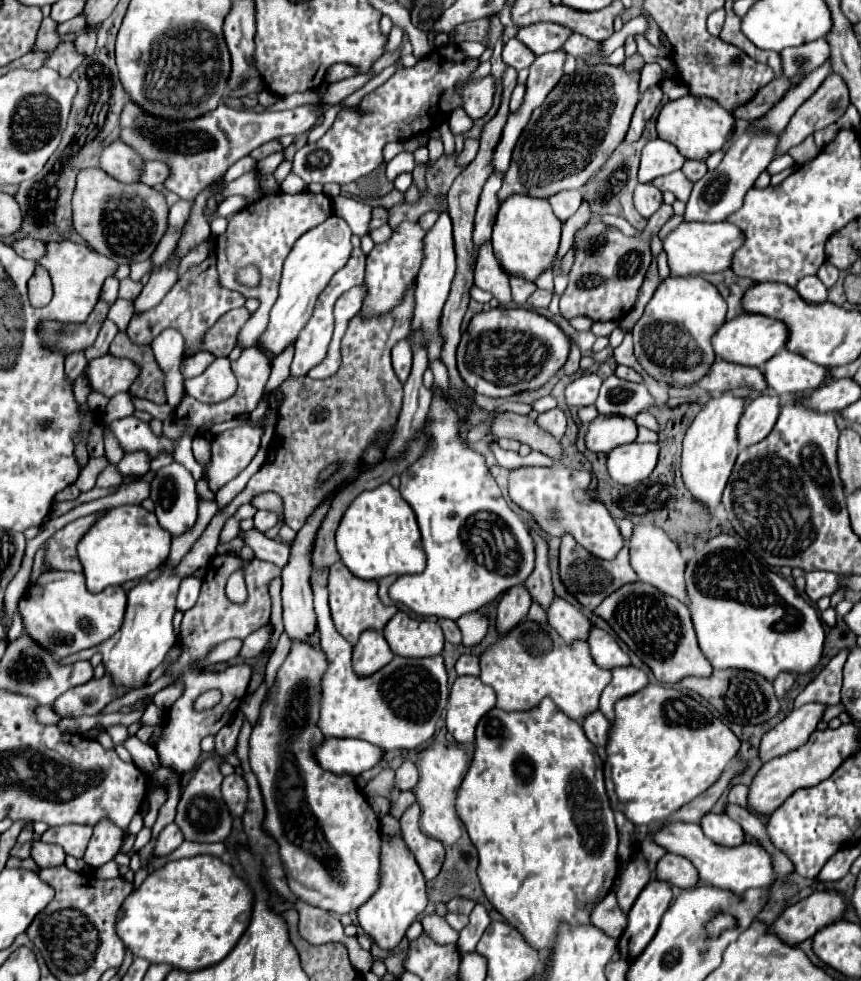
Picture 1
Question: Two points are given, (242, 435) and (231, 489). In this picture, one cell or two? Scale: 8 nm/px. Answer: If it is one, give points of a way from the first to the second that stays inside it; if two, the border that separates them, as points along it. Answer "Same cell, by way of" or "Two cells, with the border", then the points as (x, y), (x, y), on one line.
Two cells, with the border (215, 493), (239, 476), (249, 466), (260, 449), (263, 436)

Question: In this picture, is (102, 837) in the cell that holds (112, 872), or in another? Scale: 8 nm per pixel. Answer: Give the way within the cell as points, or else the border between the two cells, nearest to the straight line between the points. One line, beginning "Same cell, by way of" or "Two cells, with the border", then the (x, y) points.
Two cells, with the border (92, 870), (100, 868), (101, 866), (103, 866), (103, 864), (106, 864), (107, 862), (110, 862), (113, 859)

